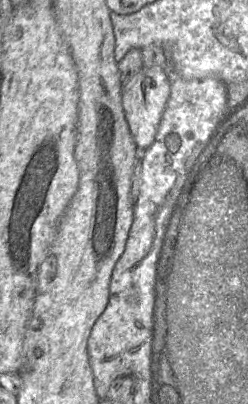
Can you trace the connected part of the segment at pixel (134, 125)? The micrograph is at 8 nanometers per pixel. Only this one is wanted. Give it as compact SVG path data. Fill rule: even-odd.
M161 67L143 68L122 90L122 106L131 135L141 150L148 148L154 141L170 95L172 80Z

